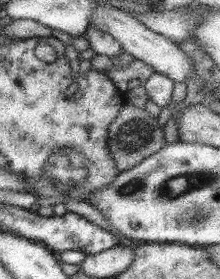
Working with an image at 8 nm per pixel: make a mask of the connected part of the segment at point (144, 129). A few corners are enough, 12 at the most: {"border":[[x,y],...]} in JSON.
{"border":[[127,104],[108,124],[119,172],[166,144],[163,127]]}

